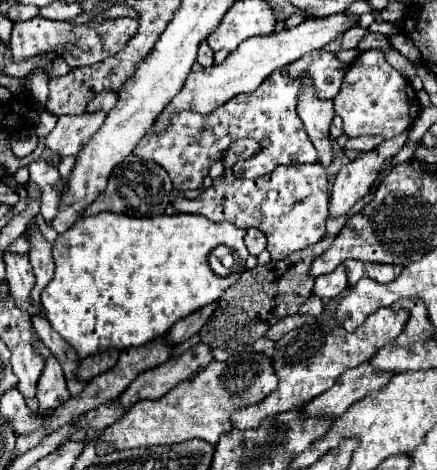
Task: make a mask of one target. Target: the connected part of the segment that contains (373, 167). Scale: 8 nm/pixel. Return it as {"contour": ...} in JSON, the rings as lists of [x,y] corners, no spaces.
{"contour":[[[402,134],[402,138],[396,138],[394,142],[382,142],[372,152],[362,154],[358,160],[346,164],[336,174],[330,194],[330,218],[346,216],[352,206],[370,192],[384,160],[402,150],[402,146],[406,144],[406,136],[408,134]]]}

